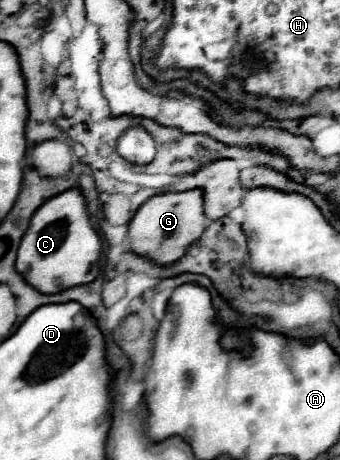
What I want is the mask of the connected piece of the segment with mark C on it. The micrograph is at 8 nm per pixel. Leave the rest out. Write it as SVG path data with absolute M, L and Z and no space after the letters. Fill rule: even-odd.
M69 188L49 198L33 214L17 252L17 270L23 272L25 280L33 288L39 288L39 292L55 294L71 286L93 282L99 274L99 256L101 238L91 226L85 196L79 188Z

